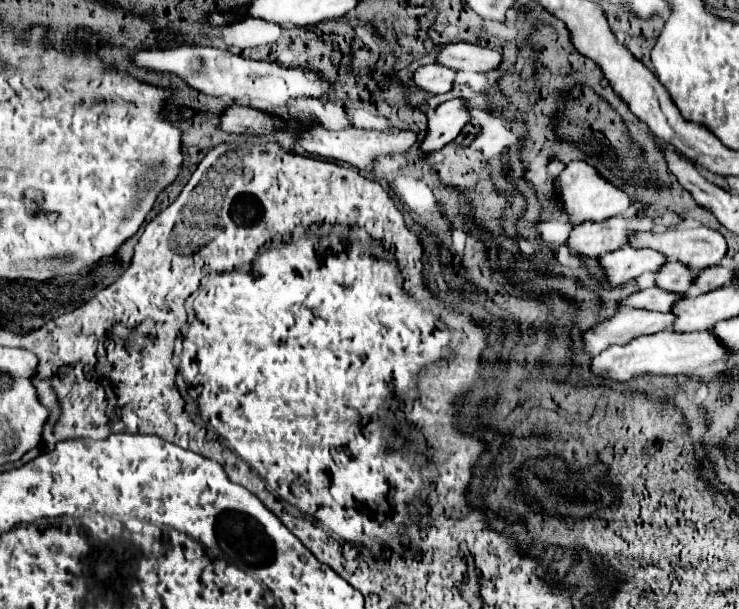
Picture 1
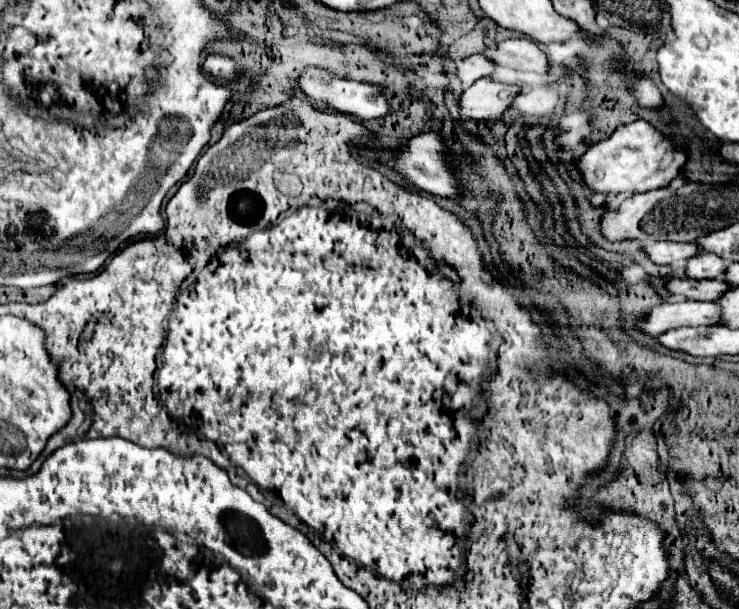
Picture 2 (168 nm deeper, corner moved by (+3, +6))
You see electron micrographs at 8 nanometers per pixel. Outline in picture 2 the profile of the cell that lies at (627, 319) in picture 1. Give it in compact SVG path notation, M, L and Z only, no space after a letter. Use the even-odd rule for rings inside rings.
M677 302L659 304L649 310L649 314L637 324L647 336L657 336L671 328L681 326L713 326L719 324L719 306L715 302Z

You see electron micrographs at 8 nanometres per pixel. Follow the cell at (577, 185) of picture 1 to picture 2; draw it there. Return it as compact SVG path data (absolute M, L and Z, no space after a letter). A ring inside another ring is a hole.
M637 120L633 124L627 126L619 126L611 138L601 140L593 146L587 148L585 154L579 156L581 158L581 170L585 170L585 182L589 182L589 190L597 190L597 194L641 194L641 192L649 192L655 188L663 188L669 180L673 180L677 176L677 170L681 170L687 154L683 148L675 148L655 126L647 124L645 120Z

